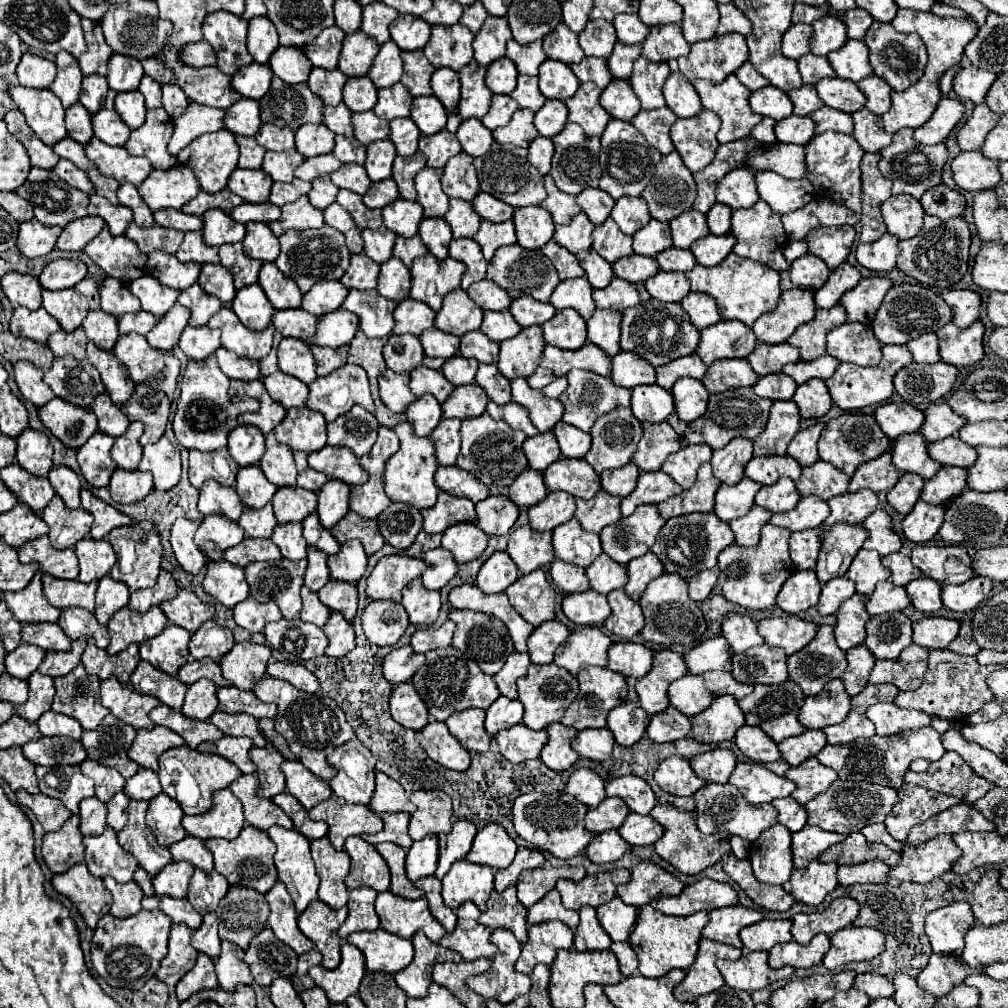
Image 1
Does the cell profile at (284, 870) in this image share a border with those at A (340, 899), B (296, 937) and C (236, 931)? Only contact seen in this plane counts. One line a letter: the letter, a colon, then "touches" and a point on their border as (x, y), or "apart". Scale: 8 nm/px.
A: touches (314, 868)
B: touches (289, 895)
C: apart

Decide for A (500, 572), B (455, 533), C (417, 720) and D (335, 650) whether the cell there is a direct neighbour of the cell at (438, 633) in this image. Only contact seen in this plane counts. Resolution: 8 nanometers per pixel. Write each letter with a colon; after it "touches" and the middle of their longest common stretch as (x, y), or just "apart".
A: apart
B: apart
C: apart
D: apart

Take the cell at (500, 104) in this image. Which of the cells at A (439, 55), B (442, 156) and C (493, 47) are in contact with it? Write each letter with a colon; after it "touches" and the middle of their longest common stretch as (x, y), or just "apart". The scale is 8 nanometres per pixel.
A: apart
B: apart
C: apart

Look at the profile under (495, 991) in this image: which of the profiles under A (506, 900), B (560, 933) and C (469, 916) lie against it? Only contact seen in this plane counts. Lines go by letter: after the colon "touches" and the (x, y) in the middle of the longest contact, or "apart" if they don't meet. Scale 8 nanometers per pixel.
A: touches (509, 931)
B: touches (515, 964)
C: touches (494, 944)

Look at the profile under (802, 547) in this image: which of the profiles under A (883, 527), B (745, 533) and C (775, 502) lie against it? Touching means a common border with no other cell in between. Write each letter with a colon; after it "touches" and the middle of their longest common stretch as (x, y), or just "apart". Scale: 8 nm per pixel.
A: apart
B: apart
C: apart

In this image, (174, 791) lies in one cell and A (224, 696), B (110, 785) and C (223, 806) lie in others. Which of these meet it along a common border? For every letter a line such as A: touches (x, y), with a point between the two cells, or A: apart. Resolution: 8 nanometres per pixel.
A: apart
B: apart
C: touches (212, 803)

